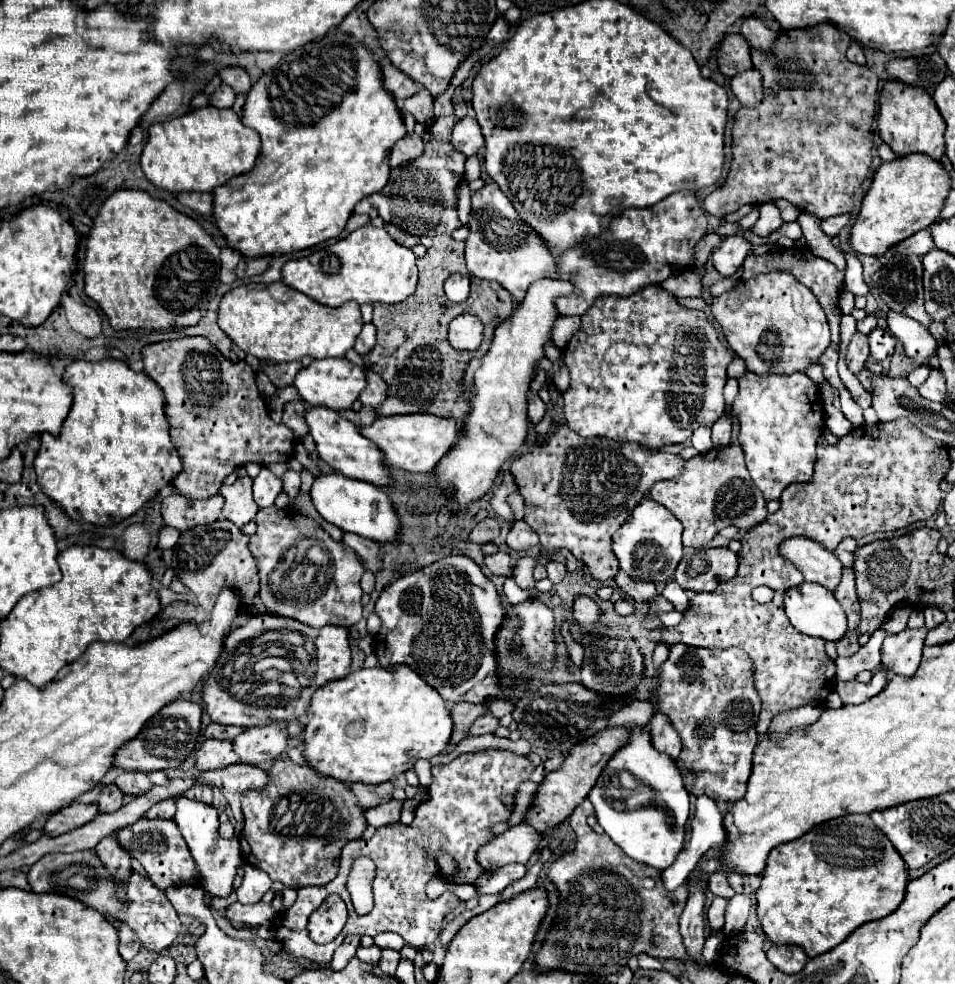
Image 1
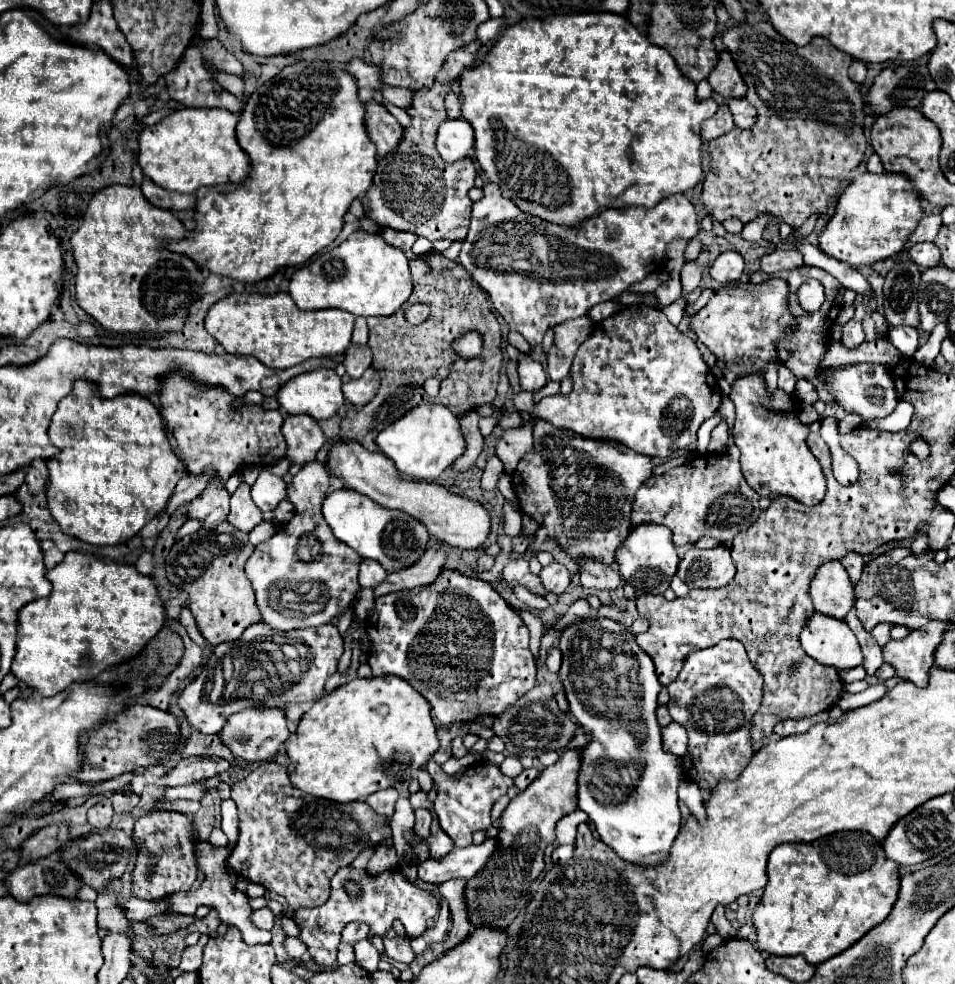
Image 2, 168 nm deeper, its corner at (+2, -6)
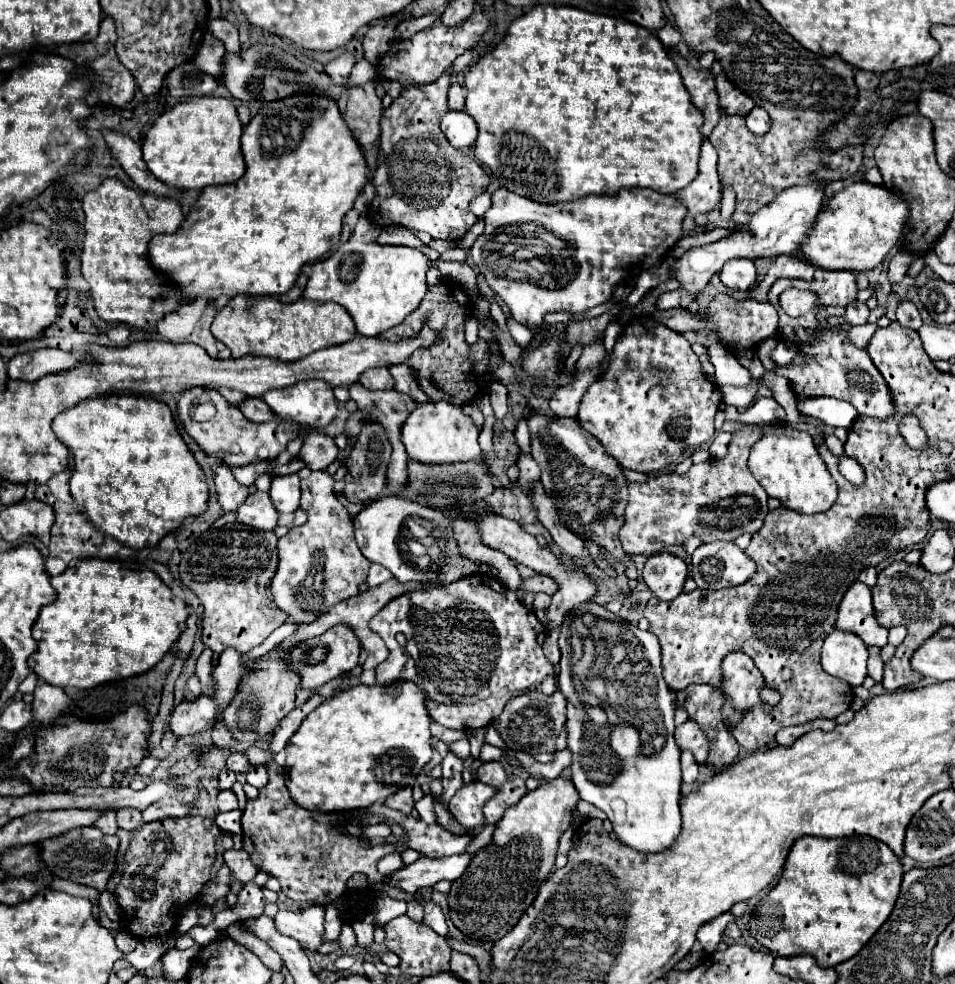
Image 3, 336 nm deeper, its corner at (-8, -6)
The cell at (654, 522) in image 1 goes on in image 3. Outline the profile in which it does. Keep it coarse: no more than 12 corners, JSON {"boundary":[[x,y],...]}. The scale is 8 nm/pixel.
{"boundary":[[671,553],[647,559],[643,581],[663,601],[675,599],[687,565]]}

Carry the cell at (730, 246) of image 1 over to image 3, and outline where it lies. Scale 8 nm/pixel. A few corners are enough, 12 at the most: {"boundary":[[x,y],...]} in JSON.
{"boundary":[[731,259],[719,277],[725,287],[747,291],[755,285],[755,265]]}

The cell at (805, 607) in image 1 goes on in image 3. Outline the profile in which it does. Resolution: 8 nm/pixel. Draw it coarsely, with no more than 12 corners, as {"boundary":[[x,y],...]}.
{"boundary":[[849,631],[823,641],[823,669],[849,685],[867,675],[867,645]]}

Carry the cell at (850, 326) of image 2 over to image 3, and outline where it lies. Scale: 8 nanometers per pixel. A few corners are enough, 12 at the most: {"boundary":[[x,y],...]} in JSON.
{"boundary":[[851,303],[843,315],[849,325],[865,325],[869,309],[865,303]]}

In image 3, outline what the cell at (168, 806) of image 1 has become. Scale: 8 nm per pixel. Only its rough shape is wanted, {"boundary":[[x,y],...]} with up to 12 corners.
{"boundary":[[205,817],[145,823],[115,897],[135,937],[175,933],[215,859]]}

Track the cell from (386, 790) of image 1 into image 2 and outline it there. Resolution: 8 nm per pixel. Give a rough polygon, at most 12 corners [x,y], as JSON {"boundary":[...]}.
{"boundary":[[397,789],[369,795],[365,803],[373,811],[391,817],[395,813]]}

